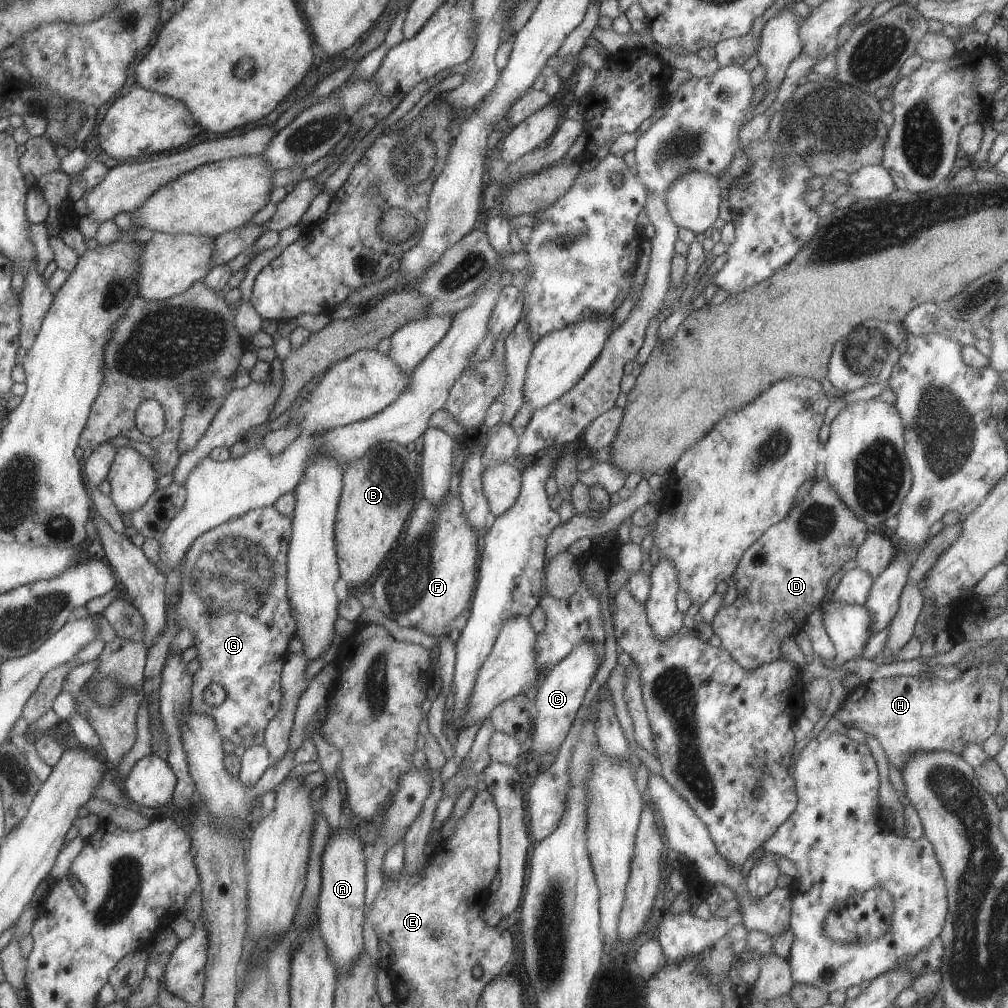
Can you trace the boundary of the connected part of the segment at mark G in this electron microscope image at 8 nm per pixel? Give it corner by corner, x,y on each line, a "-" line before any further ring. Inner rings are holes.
273,505
263,508
255,508
245,512
237,518
229,518
225,523
221,523
215,529
205,531
200,534
187,549
185,553
185,566
183,572
179,576
179,594
173,594
173,616
175,616
175,624
181,628
187,628
193,634
193,644
197,650
196,658
199,660
199,668
192,674
192,685
190,688
190,706
197,712
209,716
215,726
217,732
222,740
227,740
237,746
241,744
245,749
249,746
264,744
264,730
269,720
277,714
279,704
281,704
281,689
280,689
280,672
285,662
285,656
289,653
288,644
291,638
296,636
296,624
294,618
291,616
291,608
289,600
286,595
286,556
288,551
288,542
291,536
291,519
287,516
279,514
-
211,682
219,684
224,692
225,698
218,706
208,706
203,699
203,689

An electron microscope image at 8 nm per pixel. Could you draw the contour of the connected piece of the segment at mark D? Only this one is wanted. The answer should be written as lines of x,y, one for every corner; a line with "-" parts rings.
825,478
815,481
810,490
801,496
801,500
787,511
786,517
777,522
777,524
767,528
767,530
765,530
765,532
763,532
763,534
761,534
761,536
759,536
759,538
757,538
757,540
755,540
741,555
732,574
736,588
735,600
733,600
731,604
719,608
717,612
715,612
715,616
713,616
710,624
715,636
719,637
720,646
723,647
723,650
728,652
729,656
745,670
753,670
753,668
757,668
757,666
769,664
769,662
773,662
773,660
777,660
777,658
782,658
781,650
779,650
779,642
781,642
785,636
794,636
804,626
807,615
820,607
821,602
827,598
829,593
827,589
829,578
831,578
831,576
835,574
835,570
839,570
847,560
856,557
857,549
860,544
863,543
863,540
865,540
868,532
869,530
866,524
854,518
853,512
850,512
849,508
841,502
841,498
833,492
831,484
829,484

